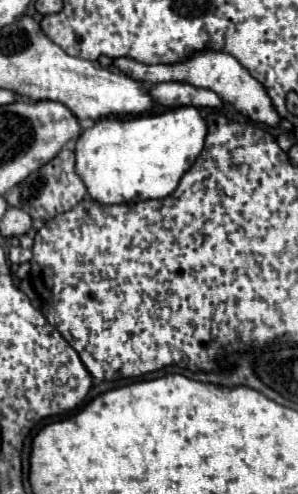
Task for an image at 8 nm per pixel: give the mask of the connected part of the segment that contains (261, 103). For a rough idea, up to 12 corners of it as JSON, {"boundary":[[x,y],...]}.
{"boundary":[[203,51],[175,65],[119,57],[121,73],[155,85],[211,89],[256,123],[277,127],[267,89],[235,57]]}

